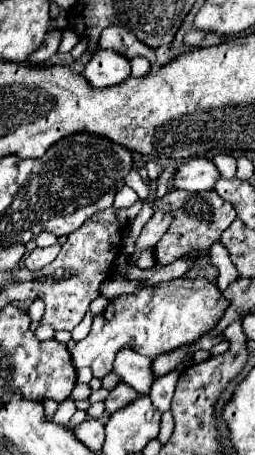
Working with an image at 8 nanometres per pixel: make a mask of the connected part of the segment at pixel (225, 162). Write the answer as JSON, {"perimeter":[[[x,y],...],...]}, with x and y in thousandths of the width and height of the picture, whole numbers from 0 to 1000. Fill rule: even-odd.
{"perimeter":[[[851,338],[851,343],[827,347],[827,356],[851,365],[851,374],[859,374],[867,387],[882,387],[882,391],[922,387],[929,360],[922,360],[922,347],[906,338]]]}

